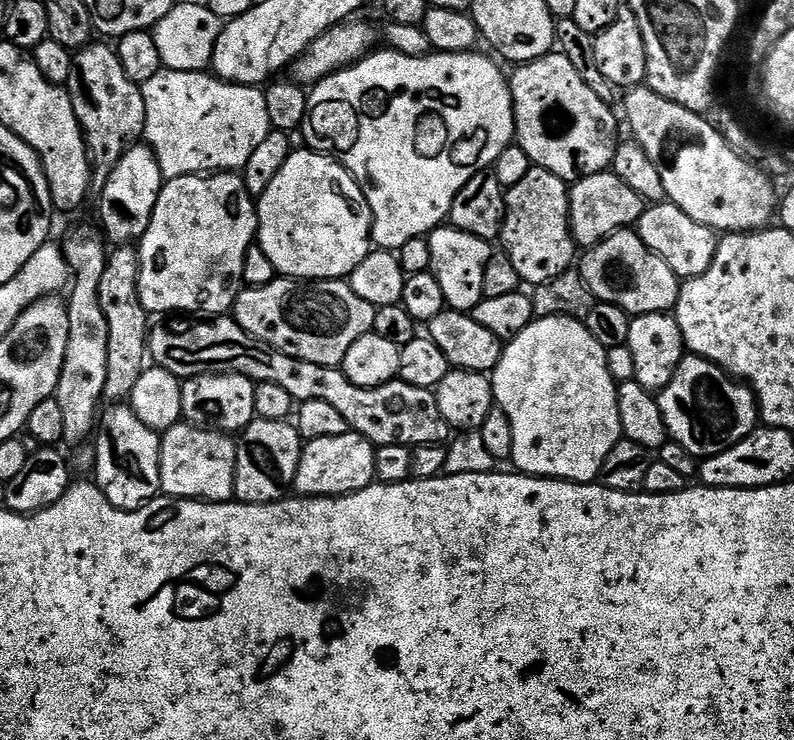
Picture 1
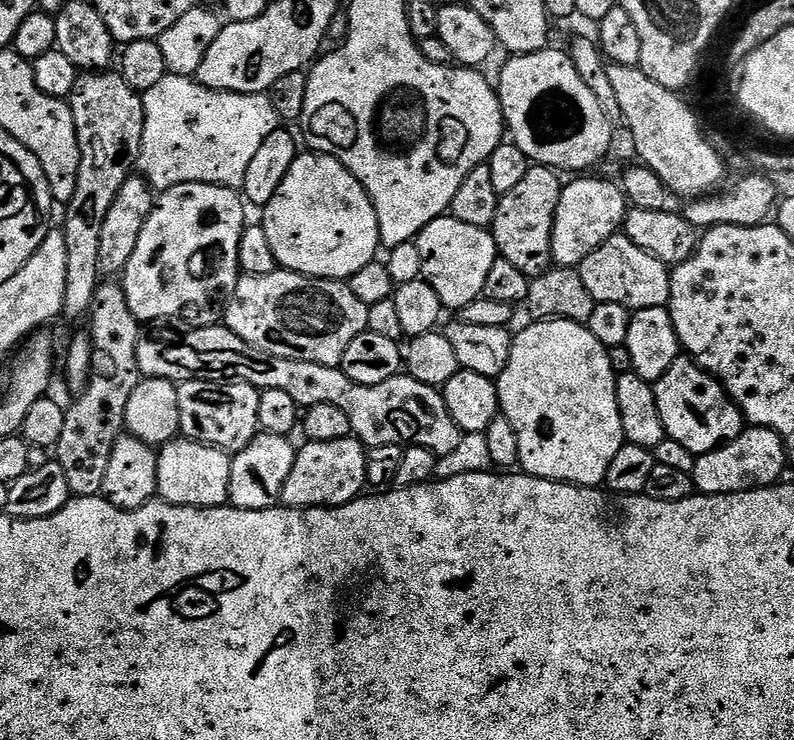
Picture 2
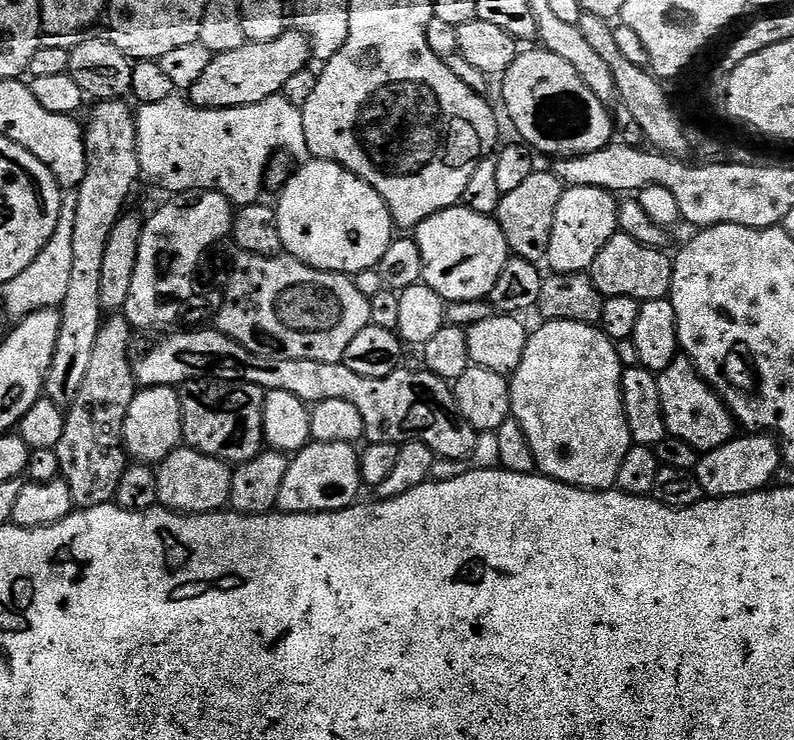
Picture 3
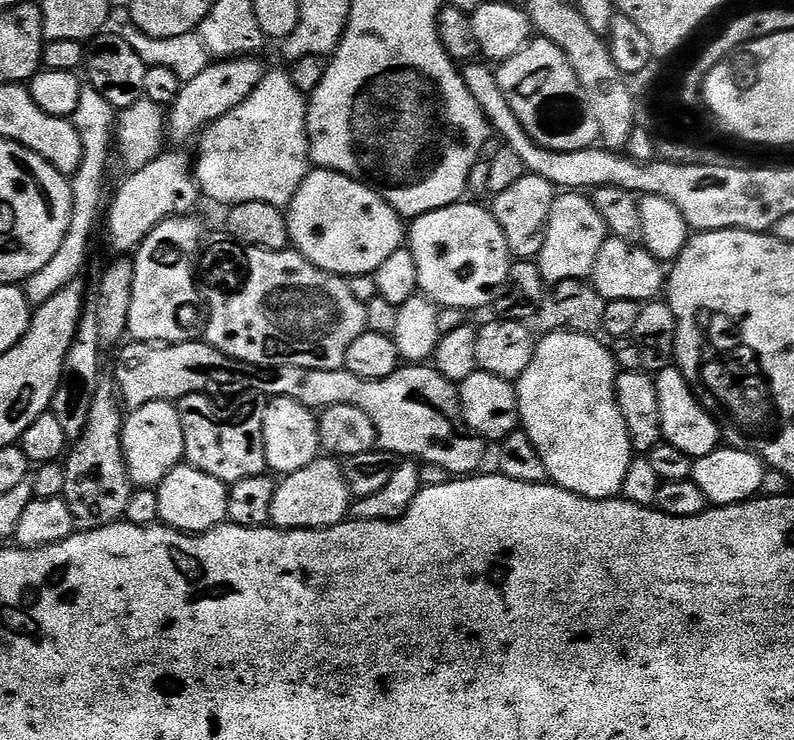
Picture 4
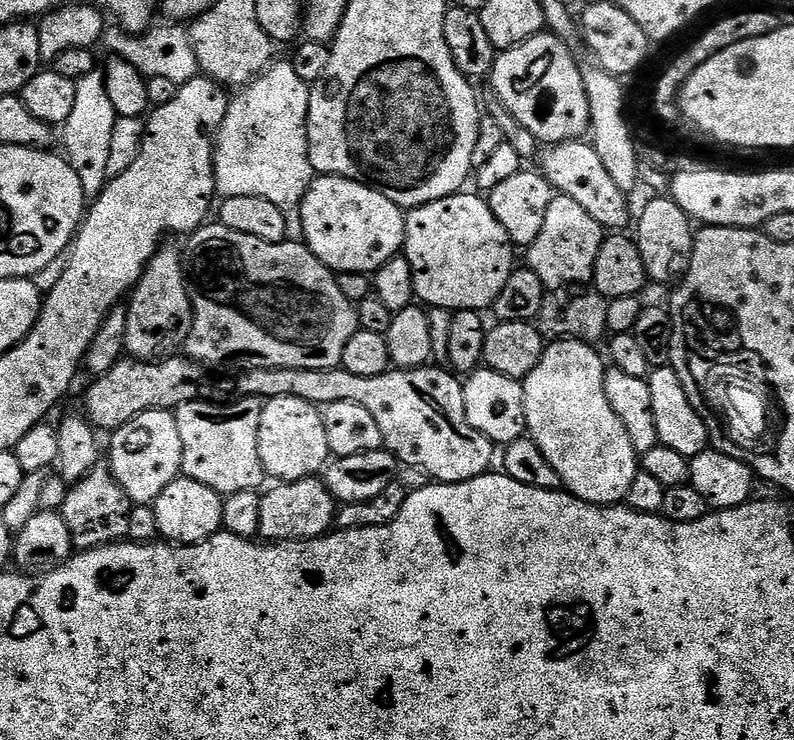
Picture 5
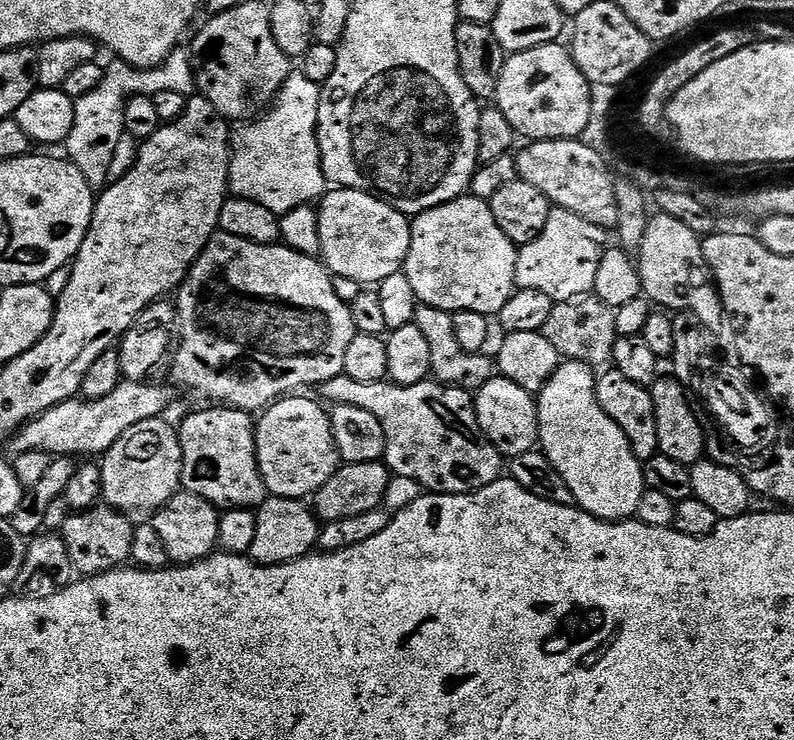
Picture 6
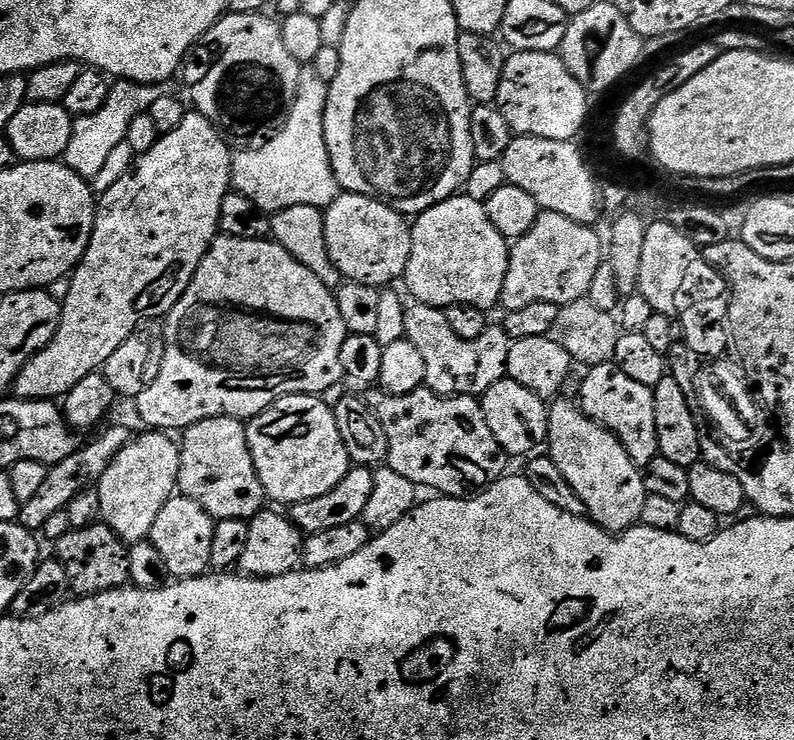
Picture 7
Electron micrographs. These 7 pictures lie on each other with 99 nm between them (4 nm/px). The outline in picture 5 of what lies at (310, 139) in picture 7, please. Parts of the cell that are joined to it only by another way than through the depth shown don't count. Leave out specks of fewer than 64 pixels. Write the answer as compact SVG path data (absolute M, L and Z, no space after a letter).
M276 62L241 92L244 92L241 96L231 97L228 113L216 137L216 195L224 200L264 198L285 214L291 213L291 208L292 211L299 209L314 179L308 153L309 85L304 84L298 74L294 74L292 63Z

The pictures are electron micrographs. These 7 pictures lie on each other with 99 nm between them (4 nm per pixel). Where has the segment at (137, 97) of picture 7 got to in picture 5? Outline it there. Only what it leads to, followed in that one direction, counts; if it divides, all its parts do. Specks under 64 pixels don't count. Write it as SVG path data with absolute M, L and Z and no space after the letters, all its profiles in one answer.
M91 72L76 81L73 113L62 126L66 159L82 184L85 201L96 200L108 182L107 163L110 160L110 141L113 138L117 114L106 94L103 73Z

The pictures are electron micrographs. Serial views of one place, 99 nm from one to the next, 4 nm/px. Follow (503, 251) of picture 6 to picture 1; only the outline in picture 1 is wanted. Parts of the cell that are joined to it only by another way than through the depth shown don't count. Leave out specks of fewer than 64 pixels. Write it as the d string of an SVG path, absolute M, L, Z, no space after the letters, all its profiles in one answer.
M451 226L435 228L428 233L426 239L432 259L430 271L436 277L438 286L442 286L445 305L454 312L471 313L485 297L482 278L486 275L486 262L494 254L493 245L474 234L466 234Z

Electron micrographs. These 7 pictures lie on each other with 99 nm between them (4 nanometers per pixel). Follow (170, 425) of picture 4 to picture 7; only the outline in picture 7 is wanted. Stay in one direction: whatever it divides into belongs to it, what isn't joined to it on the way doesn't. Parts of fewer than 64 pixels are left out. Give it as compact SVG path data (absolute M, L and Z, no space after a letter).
M159 430L141 433L118 453L94 489L100 499L100 520L128 546L151 537L154 518L158 518L180 482L180 444Z

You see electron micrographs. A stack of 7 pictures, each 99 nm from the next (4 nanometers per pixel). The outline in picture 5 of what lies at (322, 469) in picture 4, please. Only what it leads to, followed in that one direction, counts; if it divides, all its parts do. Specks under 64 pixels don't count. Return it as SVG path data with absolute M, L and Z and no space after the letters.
M309 478L295 480L289 484L280 482L260 497L259 535L268 542L289 540L314 540L323 536L333 527L338 505L333 500L323 479Z

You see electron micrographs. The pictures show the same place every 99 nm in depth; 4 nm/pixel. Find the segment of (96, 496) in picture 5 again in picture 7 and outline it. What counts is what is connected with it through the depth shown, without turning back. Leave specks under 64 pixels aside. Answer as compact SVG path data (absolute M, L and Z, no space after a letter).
M103 522L92 524L89 528L73 528L62 539L55 541L54 548L55 559L66 570L69 589L77 597L102 595L129 583L128 548L118 534L114 534L114 530L110 530Z

